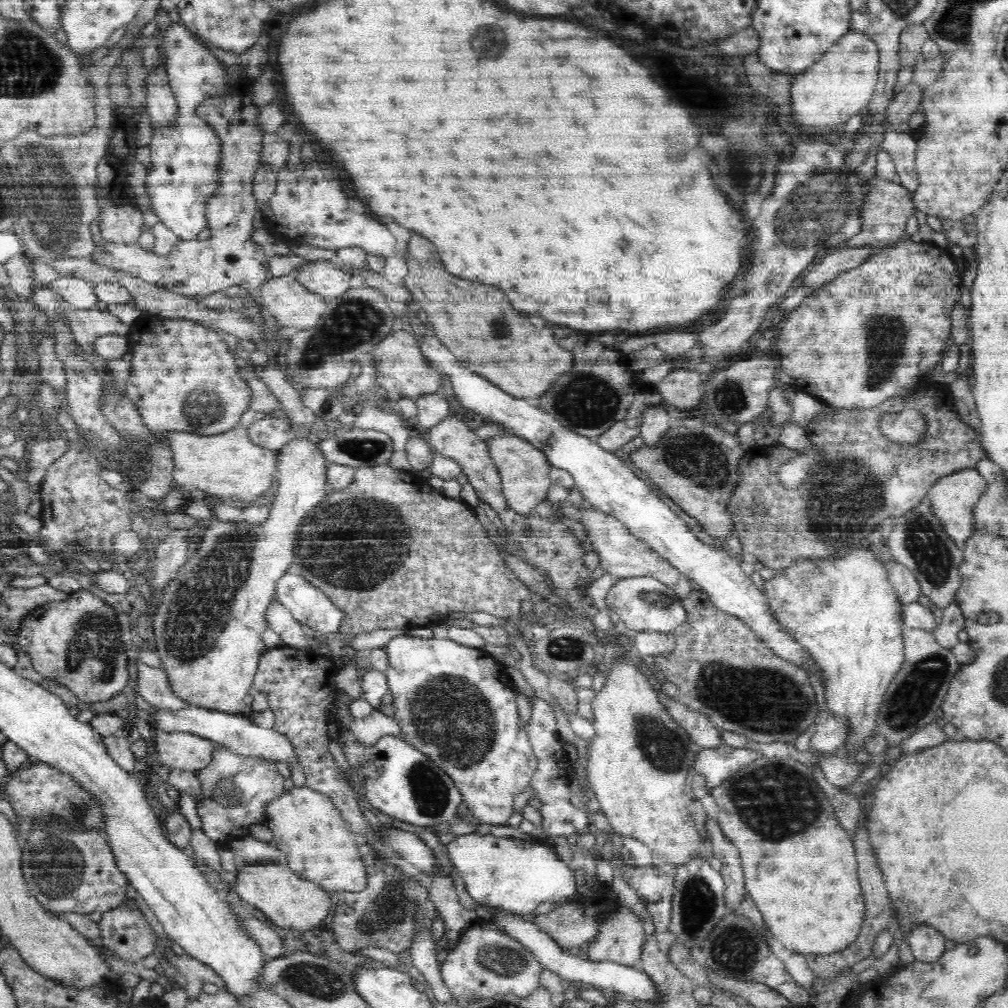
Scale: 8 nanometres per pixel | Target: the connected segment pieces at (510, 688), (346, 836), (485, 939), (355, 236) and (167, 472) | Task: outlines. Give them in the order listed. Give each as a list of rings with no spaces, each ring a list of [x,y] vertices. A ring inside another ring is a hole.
[[[398,635],[384,647],[388,657],[387,683],[394,697],[394,718],[401,730],[401,739],[428,755],[454,781],[463,804],[482,823],[506,825],[512,816],[512,800],[530,784],[538,759],[529,736],[518,720],[516,686],[504,670],[482,648],[468,648],[447,637],[423,639]]]
[[[306,786],[293,787],[265,806],[266,822],[273,832],[272,844],[287,856],[287,866],[298,876],[315,882],[325,891],[364,890],[367,872],[354,832],[341,811],[325,794]]]
[[[492,922],[470,926],[460,938],[456,950],[448,954],[441,966],[441,976],[458,1004],[470,1005],[479,999],[504,994],[528,997],[541,986],[542,964],[522,943],[499,930]]]
[[[314,162],[310,168],[298,168],[296,172],[288,172],[286,168],[277,172],[274,194],[271,195],[270,210],[274,218],[268,220],[265,228],[274,240],[288,246],[311,244],[313,247],[337,250],[351,246],[359,246],[368,254],[392,257],[396,255],[396,240],[392,232],[370,218],[366,212],[358,214],[348,208],[348,198],[344,194],[344,184],[340,180],[340,172],[330,162]]]
[[[161,315],[138,317],[128,334],[130,356],[132,356],[130,375],[122,384],[126,398],[130,399],[146,428],[154,433],[154,444],[147,453],[148,466],[152,466],[150,478],[140,486],[140,492],[156,503],[162,503],[173,486],[174,451],[170,451],[168,434],[192,433],[198,435],[222,434],[240,424],[242,414],[249,408],[253,399],[251,388],[243,381],[237,369],[236,358],[233,357],[228,338],[220,336],[215,329],[186,319],[169,319]]]

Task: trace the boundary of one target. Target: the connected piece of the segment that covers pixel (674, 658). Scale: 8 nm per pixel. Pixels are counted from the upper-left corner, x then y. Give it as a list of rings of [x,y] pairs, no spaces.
[[[691,591],[690,594],[688,594],[688,597],[681,600],[681,604],[686,611],[686,620],[684,620],[682,624],[676,627],[672,632],[676,639],[674,650],[669,654],[658,654],[658,656],[651,658],[650,662],[655,672],[659,674],[663,681],[676,684],[679,696],[681,696],[680,701],[682,704],[685,704],[688,708],[708,717],[710,722],[712,722],[719,731],[742,734],[742,736],[745,736],[747,740],[750,739],[756,743],[772,744],[780,742],[782,744],[794,744],[797,738],[800,738],[802,734],[806,733],[811,728],[814,729],[820,709],[818,707],[818,702],[816,701],[816,694],[810,685],[808,675],[804,668],[800,667],[800,665],[790,664],[790,661],[786,661],[786,659],[782,659],[782,657],[776,655],[768,645],[762,644],[762,639],[760,639],[760,637],[758,637],[758,635],[756,635],[748,625],[744,624],[742,619],[714,607],[714,604],[710,601],[710,598],[705,591]]]

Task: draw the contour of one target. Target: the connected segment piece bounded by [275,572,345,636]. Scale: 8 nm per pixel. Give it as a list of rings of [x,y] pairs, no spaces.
[[[286,572],[276,585],[275,599],[309,632],[321,636],[338,632],[341,620],[345,617],[344,610],[336,607],[302,574]]]

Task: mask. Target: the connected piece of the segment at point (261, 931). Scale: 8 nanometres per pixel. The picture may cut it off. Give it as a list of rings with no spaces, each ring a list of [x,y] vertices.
[[[242,913],[240,919],[244,923],[246,931],[253,936],[254,942],[262,948],[262,955],[265,955],[266,961],[280,958],[286,954],[286,952],[282,952],[282,940],[276,934],[280,931],[273,924],[248,916],[246,913]]]

